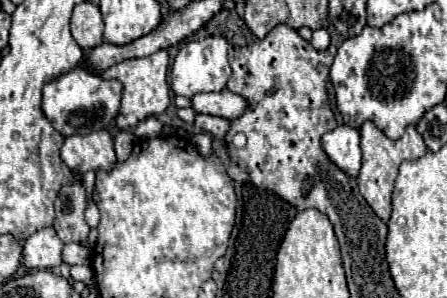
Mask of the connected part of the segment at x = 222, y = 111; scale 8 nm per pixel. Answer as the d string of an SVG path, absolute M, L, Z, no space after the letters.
M229 89L213 91L213 93L199 93L193 97L193 109L197 113L217 115L227 121L241 117L247 111L247 107L249 107L247 101Z

